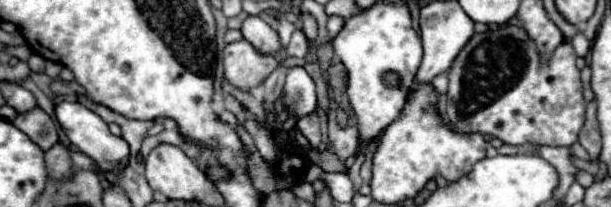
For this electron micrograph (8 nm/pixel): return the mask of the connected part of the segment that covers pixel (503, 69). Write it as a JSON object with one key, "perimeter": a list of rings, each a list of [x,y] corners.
{"perimeter":[[[516,24],[490,26],[486,32],[474,34],[460,50],[448,70],[446,118],[454,132],[460,134],[490,134],[506,144],[536,142],[544,146],[572,146],[584,124],[586,100],[582,94],[580,70],[576,66],[576,52],[570,42],[562,42],[548,62],[540,62],[534,40]]]}

